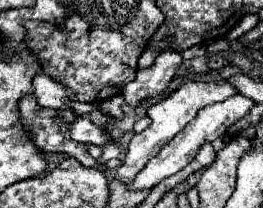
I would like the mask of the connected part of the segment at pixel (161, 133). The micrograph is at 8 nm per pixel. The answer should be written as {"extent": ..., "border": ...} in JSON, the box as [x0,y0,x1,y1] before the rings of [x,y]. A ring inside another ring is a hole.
{"extent":[108,79,238,183],"border":[[[186,79],[176,91],[172,91],[166,99],[162,99],[160,103],[154,103],[152,107],[148,107],[148,117],[152,119],[152,125],[148,129],[144,129],[142,133],[134,135],[130,145],[128,145],[128,151],[126,151],[126,157],[122,161],[120,167],[112,169],[108,173],[108,177],[116,177],[118,181],[122,183],[128,183],[152,157],[156,157],[156,153],[172,139],[176,137],[176,133],[180,133],[194,117],[200,109],[204,109],[206,105],[212,105],[212,103],[220,103],[220,101],[226,101],[228,97],[232,95],[238,95],[238,89],[228,83],[226,79],[208,79],[208,81],[202,81],[202,79]]]}

